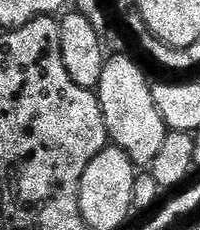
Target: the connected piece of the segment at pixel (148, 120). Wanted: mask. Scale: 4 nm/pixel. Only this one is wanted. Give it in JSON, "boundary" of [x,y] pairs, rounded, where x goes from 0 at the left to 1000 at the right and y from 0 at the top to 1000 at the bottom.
{"boundary":[[[575,226],[540,248],[485,404],[550,630],[605,643],[605,661],[625,661],[680,726],[735,730],[765,678],[785,678],[845,570],[825,522],[805,522],[805,487],[785,487],[785,452],[765,452],[760,361],[735,357],[730,313],[625,239]]]}

